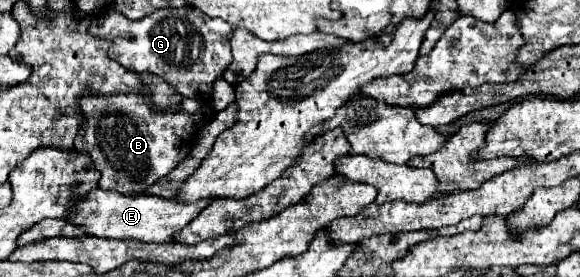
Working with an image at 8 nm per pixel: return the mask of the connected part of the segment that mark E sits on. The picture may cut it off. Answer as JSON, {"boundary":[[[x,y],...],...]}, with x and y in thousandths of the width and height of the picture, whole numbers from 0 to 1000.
{"boundary":[[[159,686],[138,744],[131,744],[131,787],[124,787],[124,816],[138,816],[155,852],[172,859],[231,859],[241,874],[297,874],[300,845],[307,845],[321,809],[328,809],[352,751],[355,722],[341,722],[334,736],[300,729],[276,708],[214,708],[193,700],[183,686]]]}

